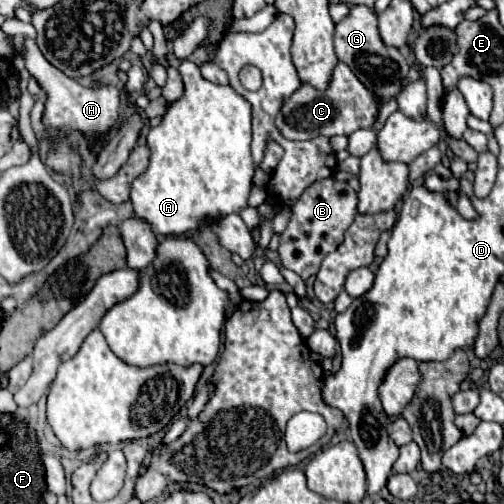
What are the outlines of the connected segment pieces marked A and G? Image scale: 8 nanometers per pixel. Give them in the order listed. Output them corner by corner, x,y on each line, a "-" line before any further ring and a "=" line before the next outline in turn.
181,60
179,74
183,78
183,96
171,102
159,126
147,134
151,150
149,168
133,180
131,202
135,216
151,222
155,234
185,234
207,220
223,214
239,212
247,206
253,184
251,144
251,106
233,90
205,80
199,66
=
361,4
351,6
349,14
335,24
335,52
337,52
337,58
345,62
365,86
369,86
369,90
373,90
375,94
381,94
383,102
399,94
401,80
409,72
409,66
405,58
399,54
399,50
387,48
381,42
381,36
377,32
377,16
367,6
361,6

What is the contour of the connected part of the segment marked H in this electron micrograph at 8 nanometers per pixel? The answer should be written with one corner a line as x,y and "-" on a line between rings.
35,40
25,42
25,66
33,78
37,78
43,92
49,96
45,102
45,114
43,124
47,128
63,128
69,130
81,130
87,136
101,136
105,134
115,122
119,114
119,90
115,86
97,86
97,88
85,88
77,80
65,76
61,70
57,70
53,64
45,60
41,50
37,48

